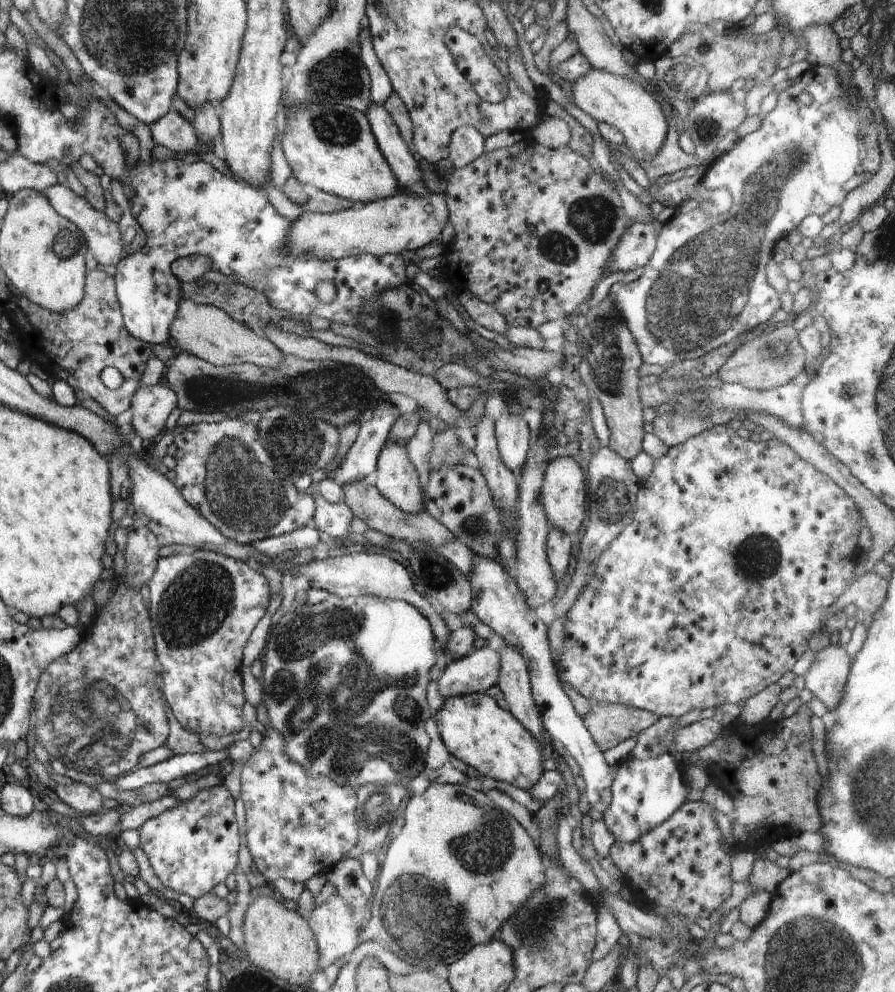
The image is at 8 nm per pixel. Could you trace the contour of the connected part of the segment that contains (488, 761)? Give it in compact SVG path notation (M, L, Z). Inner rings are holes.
M486 693L446 698L433 717L450 754L488 778L509 782L522 790L528 790L544 772L540 744L510 711L498 707L496 700Z

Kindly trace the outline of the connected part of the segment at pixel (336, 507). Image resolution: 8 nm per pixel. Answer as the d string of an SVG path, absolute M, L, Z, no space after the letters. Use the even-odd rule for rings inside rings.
M316 495L313 522L318 531L322 530L334 539L344 537L353 518L351 509L345 504L330 503Z

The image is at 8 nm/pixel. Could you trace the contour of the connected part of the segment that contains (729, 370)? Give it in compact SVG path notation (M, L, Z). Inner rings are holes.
M780 324L780 328L762 333L760 336L739 345L722 365L716 376L723 383L738 383L742 386L768 390L787 382L804 373L805 350L799 341L799 332L792 325Z

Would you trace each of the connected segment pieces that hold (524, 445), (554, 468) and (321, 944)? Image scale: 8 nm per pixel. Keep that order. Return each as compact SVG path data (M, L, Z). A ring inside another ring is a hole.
M506 411L495 420L495 437L499 457L513 472L514 468L523 468L530 450L530 431L523 414Z
M556 457L547 464L541 488L541 503L547 520L555 529L563 533L576 534L584 524L586 516L586 475L580 465L570 457Z
M337 892L330 895L326 902L317 905L309 914L307 921L314 933L319 950L319 971L328 968L341 956L349 955L359 945L358 932L361 930L361 919L362 913L352 911L352 908Z

